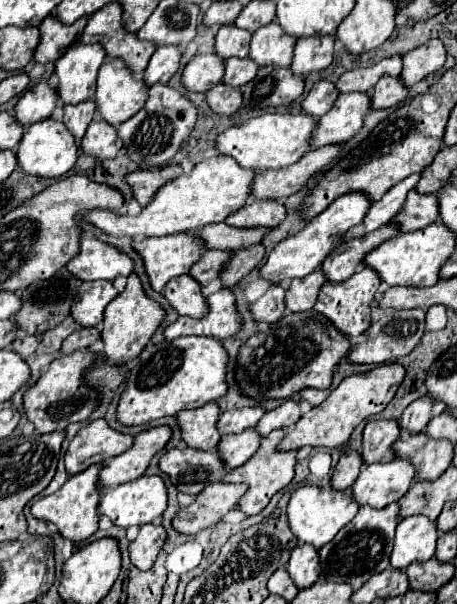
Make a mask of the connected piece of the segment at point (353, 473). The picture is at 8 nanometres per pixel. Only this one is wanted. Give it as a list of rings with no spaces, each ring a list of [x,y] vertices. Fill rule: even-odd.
[[[346,451],[346,453],[340,457],[340,461],[338,461],[336,469],[334,469],[332,485],[338,487],[340,491],[352,487],[352,483],[356,481],[356,477],[358,477],[358,473],[360,473],[362,463],[364,463],[364,461],[362,461],[360,451]]]

